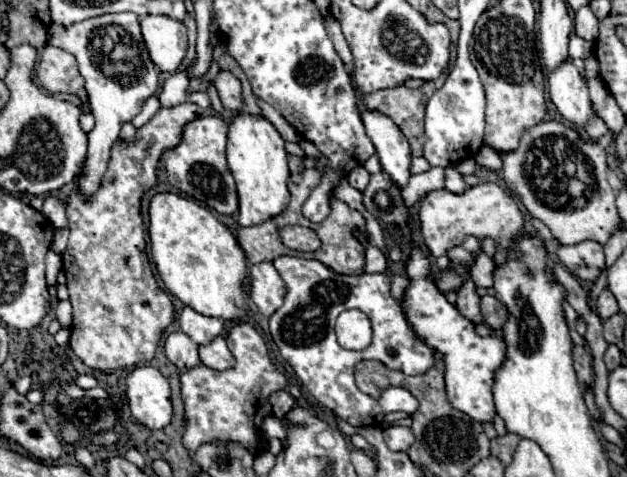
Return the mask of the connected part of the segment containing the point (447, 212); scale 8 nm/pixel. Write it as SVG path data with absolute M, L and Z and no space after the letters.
M475 185L469 187L463 195L453 195L445 189L429 193L421 201L421 233L425 239L425 245L433 257L445 255L447 249L461 245L465 235L473 235L477 239L493 237L497 241L497 253L495 263L503 263L507 259L507 251L513 247L513 235L517 235L523 229L523 215L511 195L507 195L499 185Z

